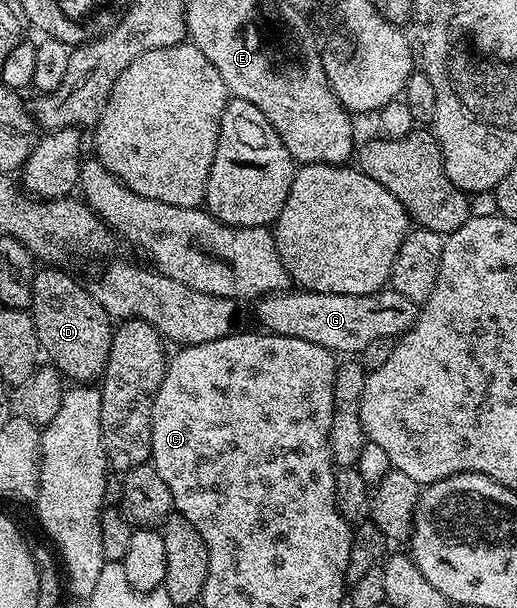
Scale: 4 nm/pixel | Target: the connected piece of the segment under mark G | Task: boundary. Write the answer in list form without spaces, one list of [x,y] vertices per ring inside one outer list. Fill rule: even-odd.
[[[390,287],[359,296],[300,288],[298,291],[269,293],[258,298],[254,305],[255,317],[266,332],[305,339],[337,355],[357,355],[355,353],[361,350],[368,350],[374,339],[403,336],[415,326],[420,310],[418,302]]]

